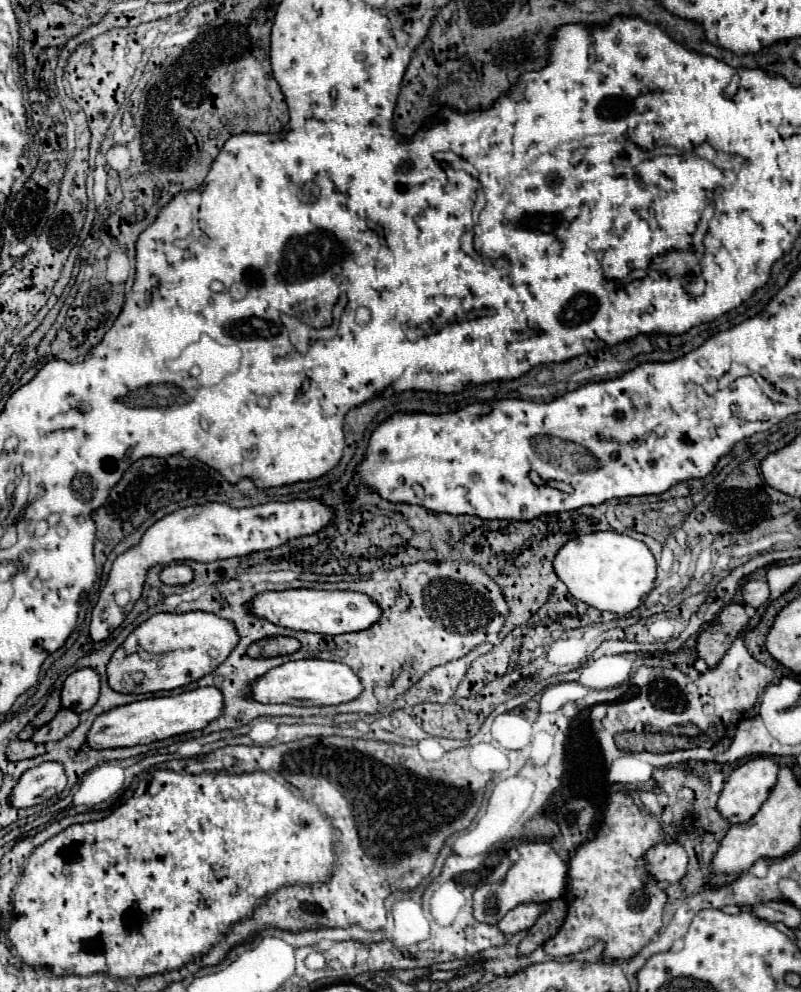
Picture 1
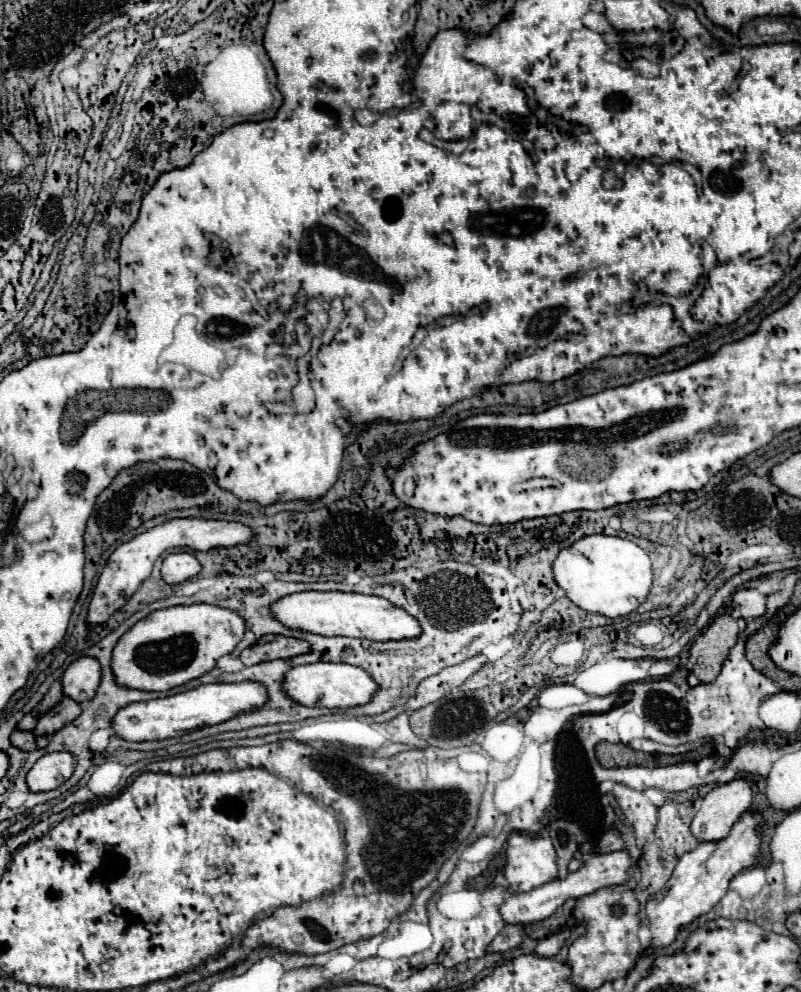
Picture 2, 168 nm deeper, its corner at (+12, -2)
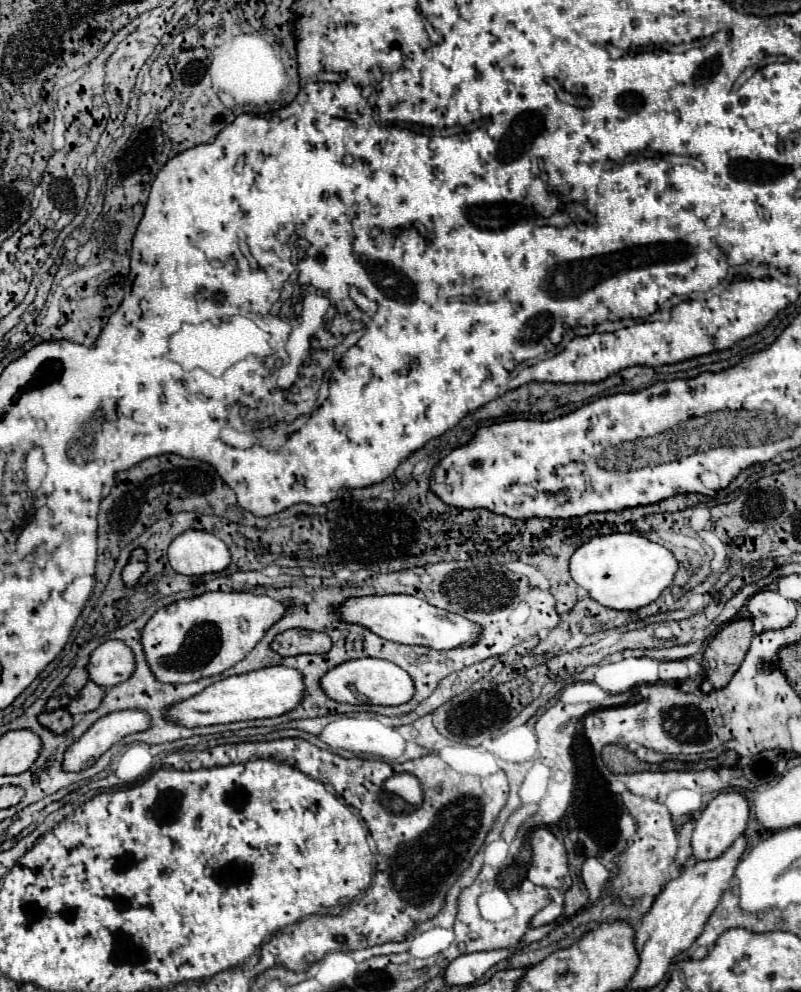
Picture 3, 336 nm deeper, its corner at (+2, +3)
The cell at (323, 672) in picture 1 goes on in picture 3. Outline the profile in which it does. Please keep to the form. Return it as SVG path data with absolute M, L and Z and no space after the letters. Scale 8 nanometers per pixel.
M356 658L346 660L334 668L330 668L320 678L320 688L326 692L328 698L346 704L384 704L384 706L398 706L410 700L414 694L414 684L410 676L398 668L396 664L380 658Z

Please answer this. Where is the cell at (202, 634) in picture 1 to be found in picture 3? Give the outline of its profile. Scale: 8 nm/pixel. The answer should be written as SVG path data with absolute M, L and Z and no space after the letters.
M206 592L202 596L178 600L166 608L160 608L140 632L142 650L158 682L168 682L168 684L196 682L200 678L220 674L230 666L234 666L236 662L240 662L258 644L258 640L266 634L266 630L278 618L282 618L284 610L286 610L284 604L262 594L258 596L250 592Z

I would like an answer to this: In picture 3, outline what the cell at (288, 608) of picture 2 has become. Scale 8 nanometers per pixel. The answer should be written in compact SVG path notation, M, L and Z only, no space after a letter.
M408 594L346 598L338 606L338 616L342 622L360 624L384 640L392 640L400 644L418 644L436 650L450 650L456 648L458 644L472 644L478 636L478 626L468 622L466 618L434 608L426 600Z

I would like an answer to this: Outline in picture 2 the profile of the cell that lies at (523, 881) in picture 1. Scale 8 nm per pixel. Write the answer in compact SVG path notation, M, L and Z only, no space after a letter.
M512 833L508 837L508 849L506 849L506 869L504 875L510 881L510 891L520 893L520 891L532 891L552 879L556 879L558 869L556 869L556 851L552 847L550 839L544 839L540 835L526 835L526 833Z

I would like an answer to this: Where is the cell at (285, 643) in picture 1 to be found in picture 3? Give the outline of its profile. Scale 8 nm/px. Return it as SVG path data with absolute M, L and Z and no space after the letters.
M286 630L274 638L270 644L280 656L298 656L298 654L324 654L332 648L330 636L314 630Z

